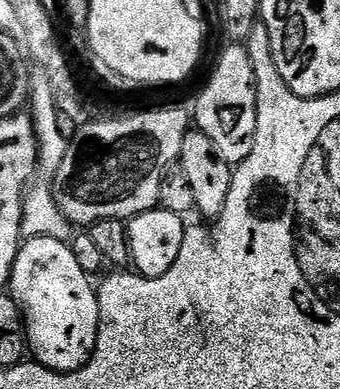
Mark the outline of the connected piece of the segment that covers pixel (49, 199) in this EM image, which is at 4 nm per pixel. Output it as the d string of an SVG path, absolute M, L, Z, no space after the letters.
M36 67L31 74L31 91L29 95L29 115L31 125L35 127L35 137L39 143L39 162L35 179L31 181L23 198L23 221L21 230L26 239L57 238L64 242L70 241L73 236L73 226L61 214L55 204L55 190L53 177L55 172L65 162L65 154L69 140L62 136L58 126L57 116L60 108L55 104L53 87L49 84L49 77L45 70Z

